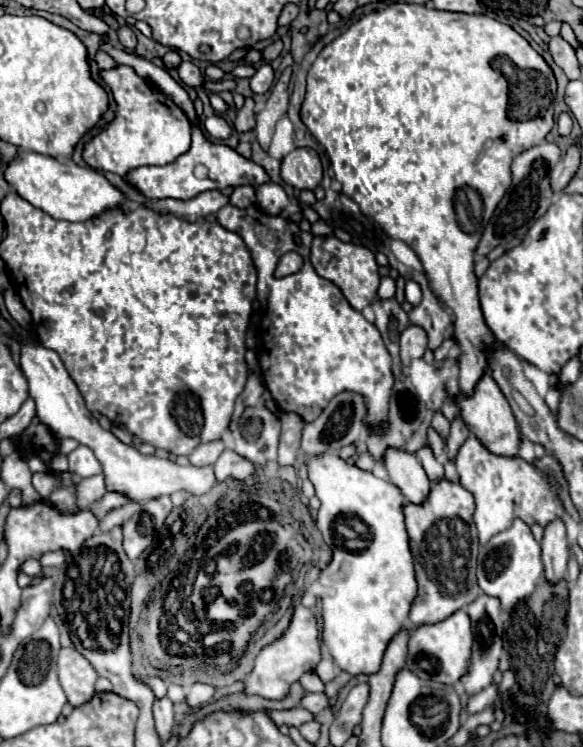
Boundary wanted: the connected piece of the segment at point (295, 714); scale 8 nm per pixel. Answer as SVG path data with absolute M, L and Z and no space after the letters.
M292 708L292 710L282 710L282 712L274 712L274 710L268 710L270 718L280 726L280 724L288 724L288 726L300 726L304 722L310 722L314 716L304 710L304 708Z

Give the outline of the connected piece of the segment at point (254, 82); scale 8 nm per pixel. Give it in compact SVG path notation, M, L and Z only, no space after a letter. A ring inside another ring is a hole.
M262 64L256 74L250 78L250 88L256 92L256 94L264 94L270 90L270 86L274 84L274 72L272 72L272 66L270 64Z

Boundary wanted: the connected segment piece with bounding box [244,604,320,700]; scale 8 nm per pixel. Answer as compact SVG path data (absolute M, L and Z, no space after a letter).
M296 604L294 614L290 620L290 626L286 632L274 640L272 644L264 646L260 654L256 656L254 670L244 678L244 692L246 694L258 694L264 698L280 700L288 694L288 688L292 682L296 682L304 672L314 670L316 664L320 662L320 640L318 640L318 628L316 628L316 618L310 612L310 608Z

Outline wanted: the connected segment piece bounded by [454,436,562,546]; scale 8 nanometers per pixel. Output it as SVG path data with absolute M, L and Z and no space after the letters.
M468 436L456 456L456 470L460 474L460 486L474 496L474 524L478 528L480 546L494 534L508 528L516 518L528 526L540 524L542 528L562 514L562 502L558 498L558 484L550 472L540 470L536 464L522 460L520 456L496 456L476 438Z

